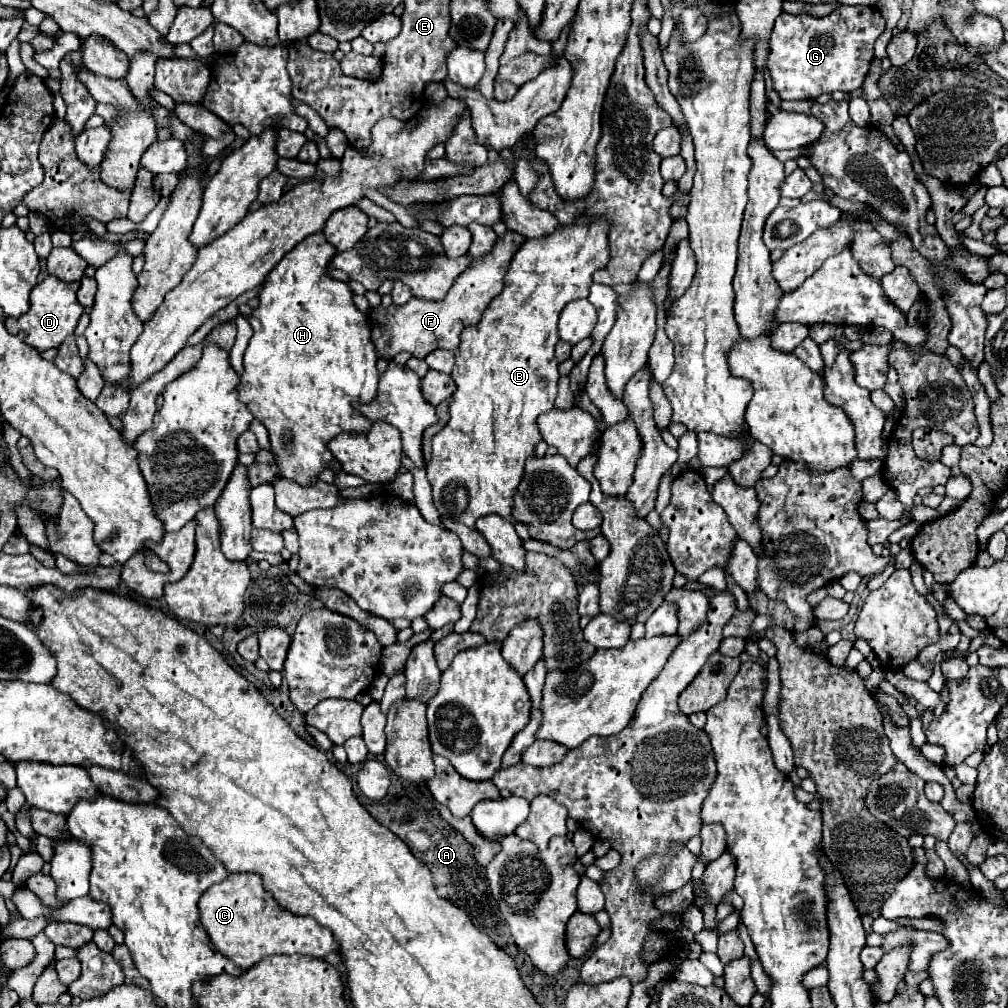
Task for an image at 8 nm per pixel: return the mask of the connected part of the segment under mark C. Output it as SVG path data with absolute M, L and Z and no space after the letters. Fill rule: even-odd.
M230 873L224 881L208 887L198 899L200 921L214 943L214 947L240 969L248 969L268 955L312 955L324 957L336 953L338 945L330 929L318 925L310 917L294 915L280 909L270 891L260 885L260 875L256 873Z

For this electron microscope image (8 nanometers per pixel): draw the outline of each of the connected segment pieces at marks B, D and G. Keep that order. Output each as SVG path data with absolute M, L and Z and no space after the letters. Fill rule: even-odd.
M580 219L570 227L560 225L560 233L544 237L540 241L524 241L510 261L504 277L504 289L486 307L482 319L472 329L462 333L462 343L456 351L456 363L452 379L456 393L450 403L450 421L432 437L432 457L426 465L428 481L432 485L434 507L440 517L476 529L476 521L496 513L508 521L514 521L512 507L516 489L524 477L524 465L536 455L536 445L542 441L536 417L554 407L558 393L558 361L554 357L554 345L558 343L558 315L572 299L588 297L588 285L598 269L608 263L608 223Z
M46 277L42 283L38 283L32 289L30 295L30 311L24 313L22 317L6 317L6 329L10 333L18 333L24 331L26 337L24 341L34 347L36 351L46 351L52 347L60 347L64 343L66 337L70 337L78 325L78 319L84 311L84 307L78 303L76 299L76 291L78 291L80 283L64 283L58 277Z
M842 5L826 17L788 15L776 19L770 39L768 71L772 87L780 99L818 99L822 93L852 93L862 87L870 61L874 59L874 41L882 35L886 23L876 7Z

